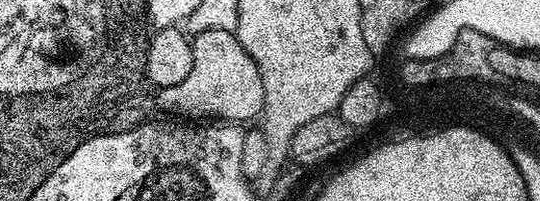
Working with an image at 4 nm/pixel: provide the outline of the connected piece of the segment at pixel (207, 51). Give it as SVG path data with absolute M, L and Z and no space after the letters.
M202 30L202 34L191 37L192 53L194 54L194 66L190 66L190 74L186 74L183 82L178 82L178 86L173 88L159 89L160 104L168 112L173 112L173 117L188 118L184 116L208 116L204 118L215 118L220 122L244 122L247 116L259 117L264 110L264 91L262 90L262 74L258 74L258 66L254 62L254 58L250 58L250 54L242 47L239 38L235 32L227 32L226 30Z

